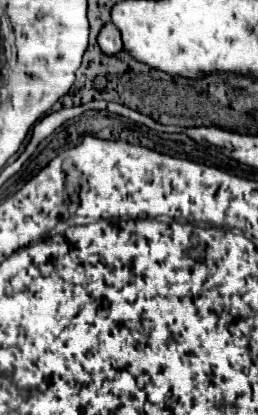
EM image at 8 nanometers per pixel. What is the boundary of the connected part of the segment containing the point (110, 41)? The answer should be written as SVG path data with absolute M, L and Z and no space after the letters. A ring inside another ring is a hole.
M108 22L108 24L102 28L102 32L100 32L100 36L98 36L98 44L100 44L100 50L102 50L104 54L108 54L108 56L114 56L114 54L118 54L118 52L122 50L120 32L118 32L118 28L116 28L112 22Z

